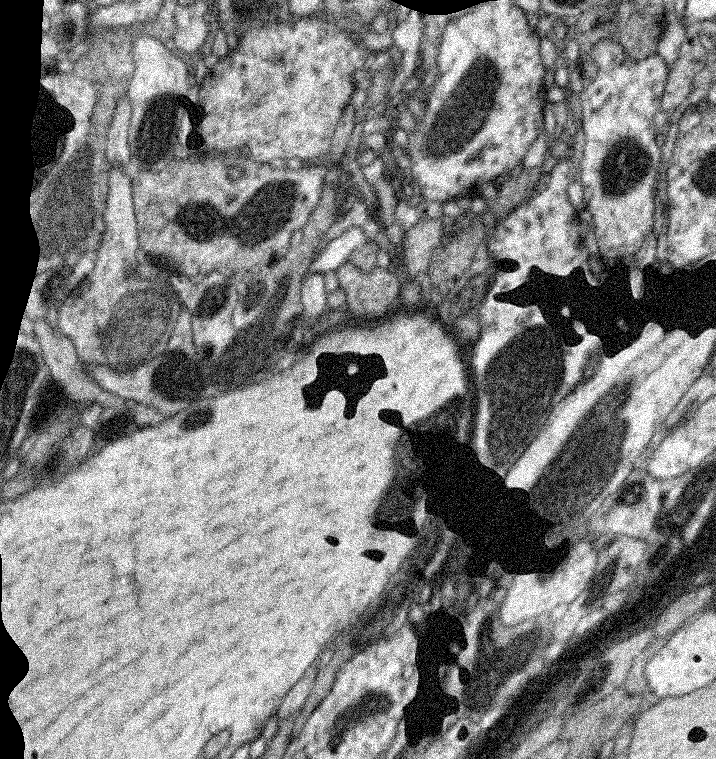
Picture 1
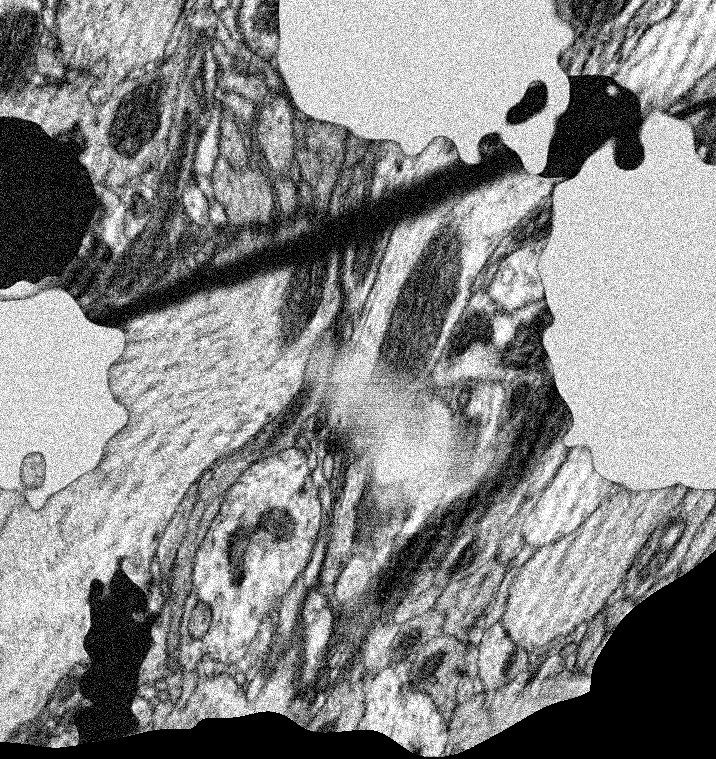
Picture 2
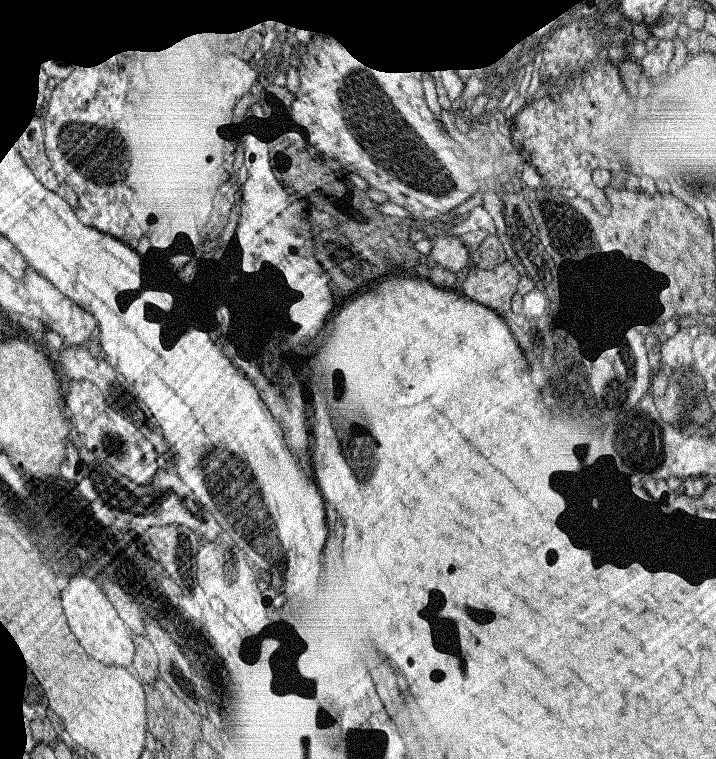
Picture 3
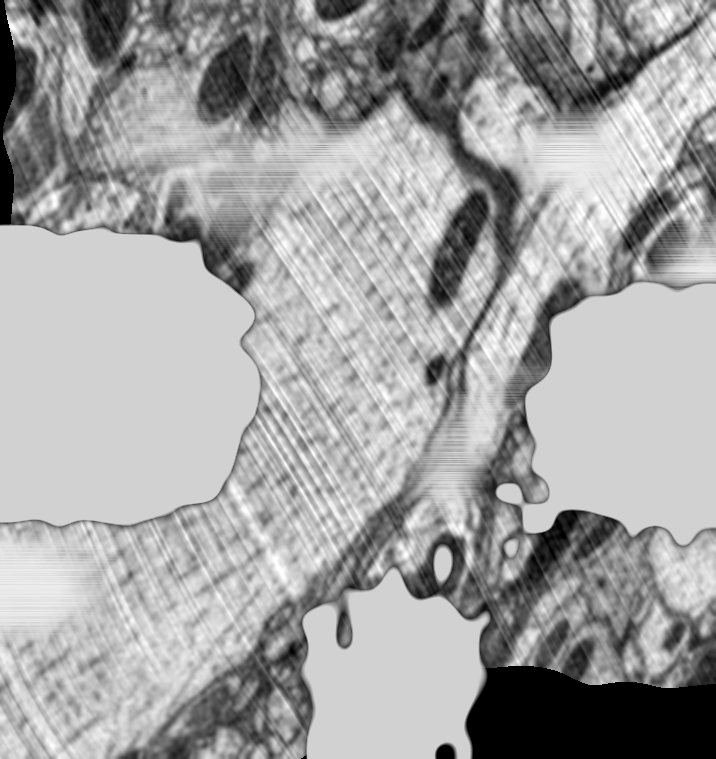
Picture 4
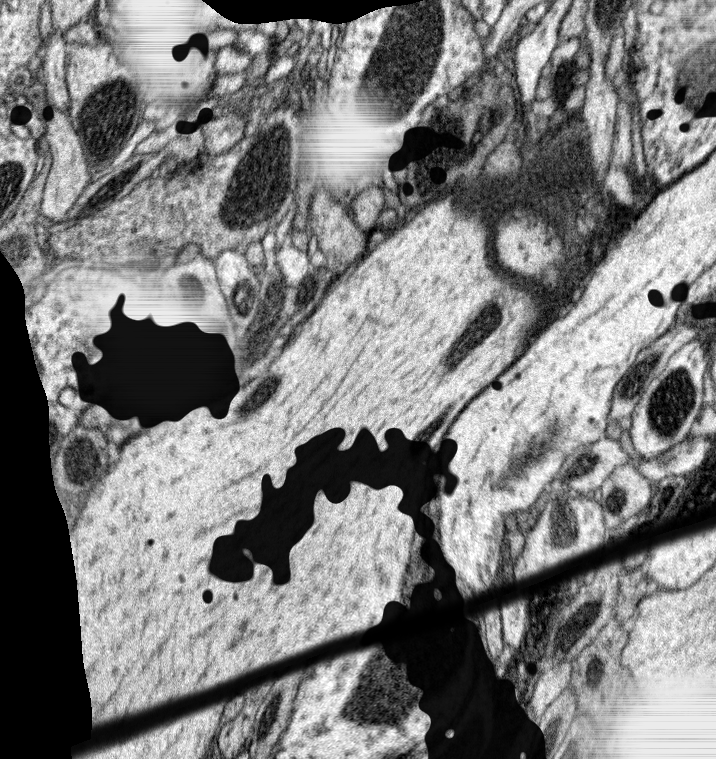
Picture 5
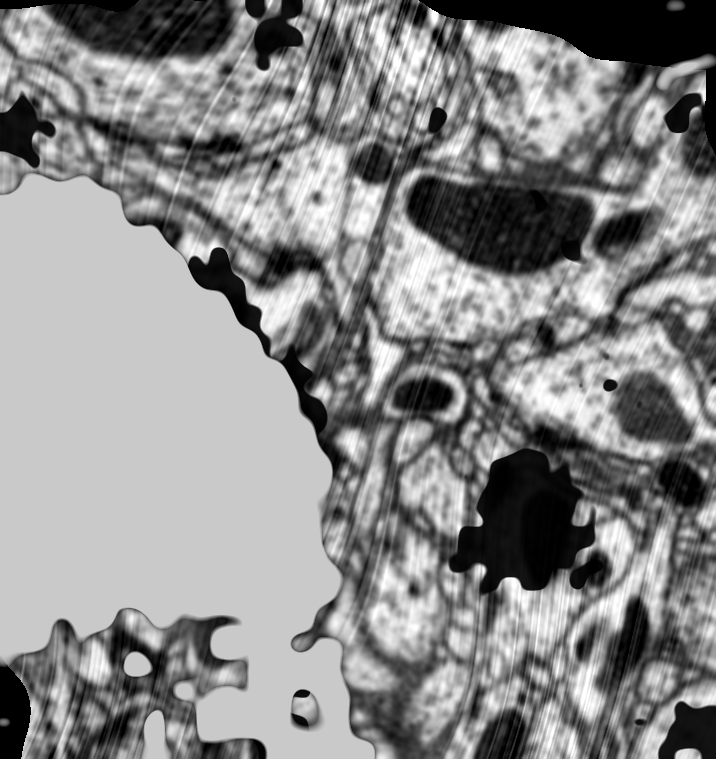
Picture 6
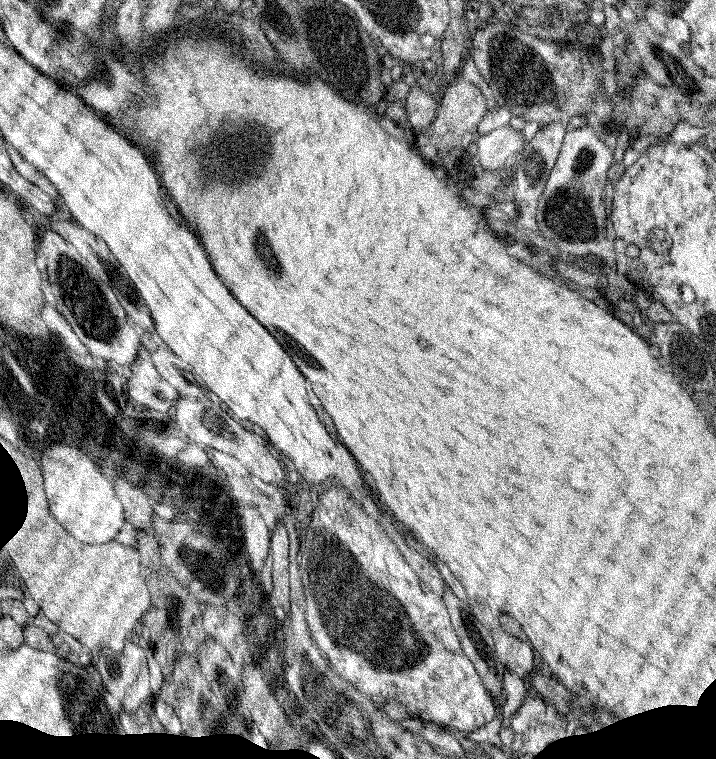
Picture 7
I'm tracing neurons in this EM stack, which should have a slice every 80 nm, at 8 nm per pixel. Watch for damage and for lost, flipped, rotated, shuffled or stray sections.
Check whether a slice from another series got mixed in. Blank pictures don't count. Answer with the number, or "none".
6

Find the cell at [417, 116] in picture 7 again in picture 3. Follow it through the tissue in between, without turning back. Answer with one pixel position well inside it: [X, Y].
[452, 254]

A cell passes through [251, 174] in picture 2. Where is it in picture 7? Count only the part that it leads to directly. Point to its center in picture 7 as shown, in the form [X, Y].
[462, 108]

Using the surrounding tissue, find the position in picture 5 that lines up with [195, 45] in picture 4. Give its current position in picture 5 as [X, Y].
[222, 140]

